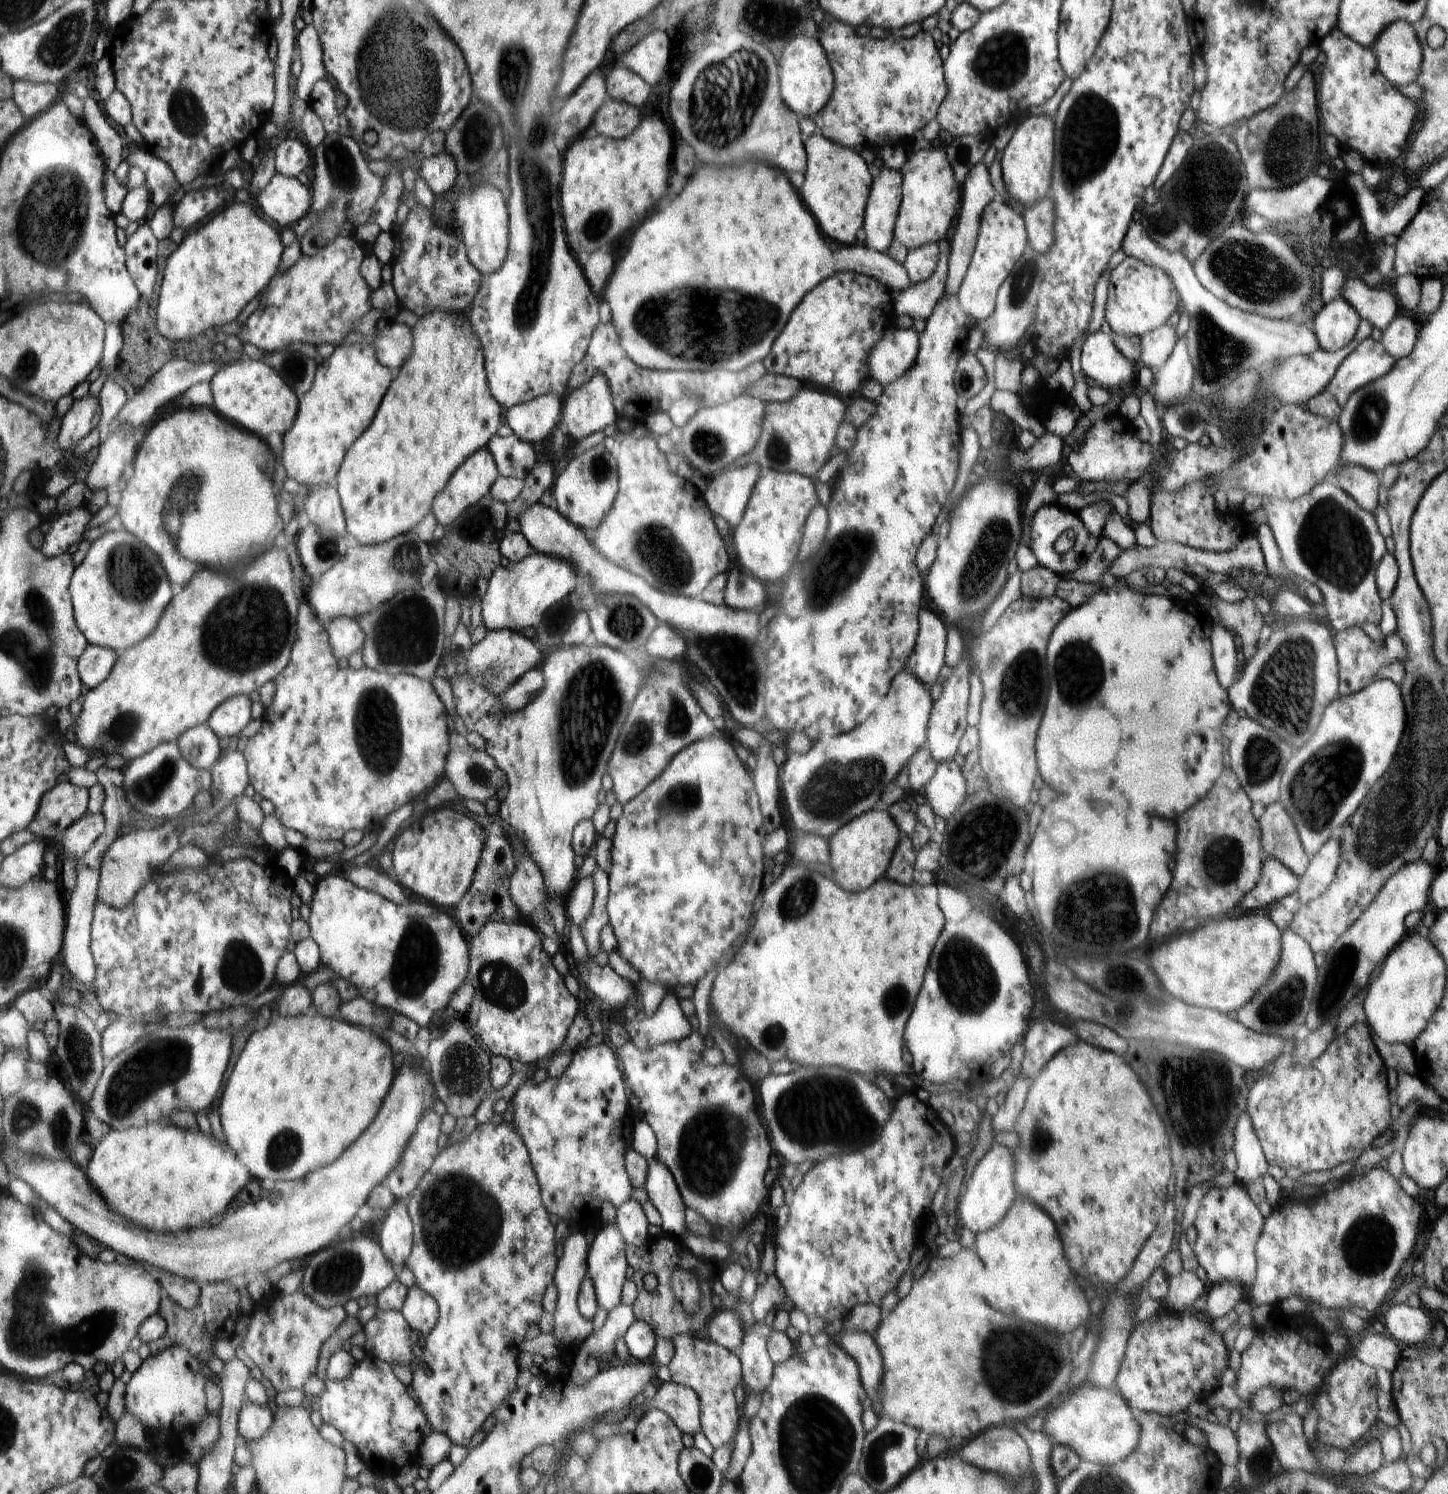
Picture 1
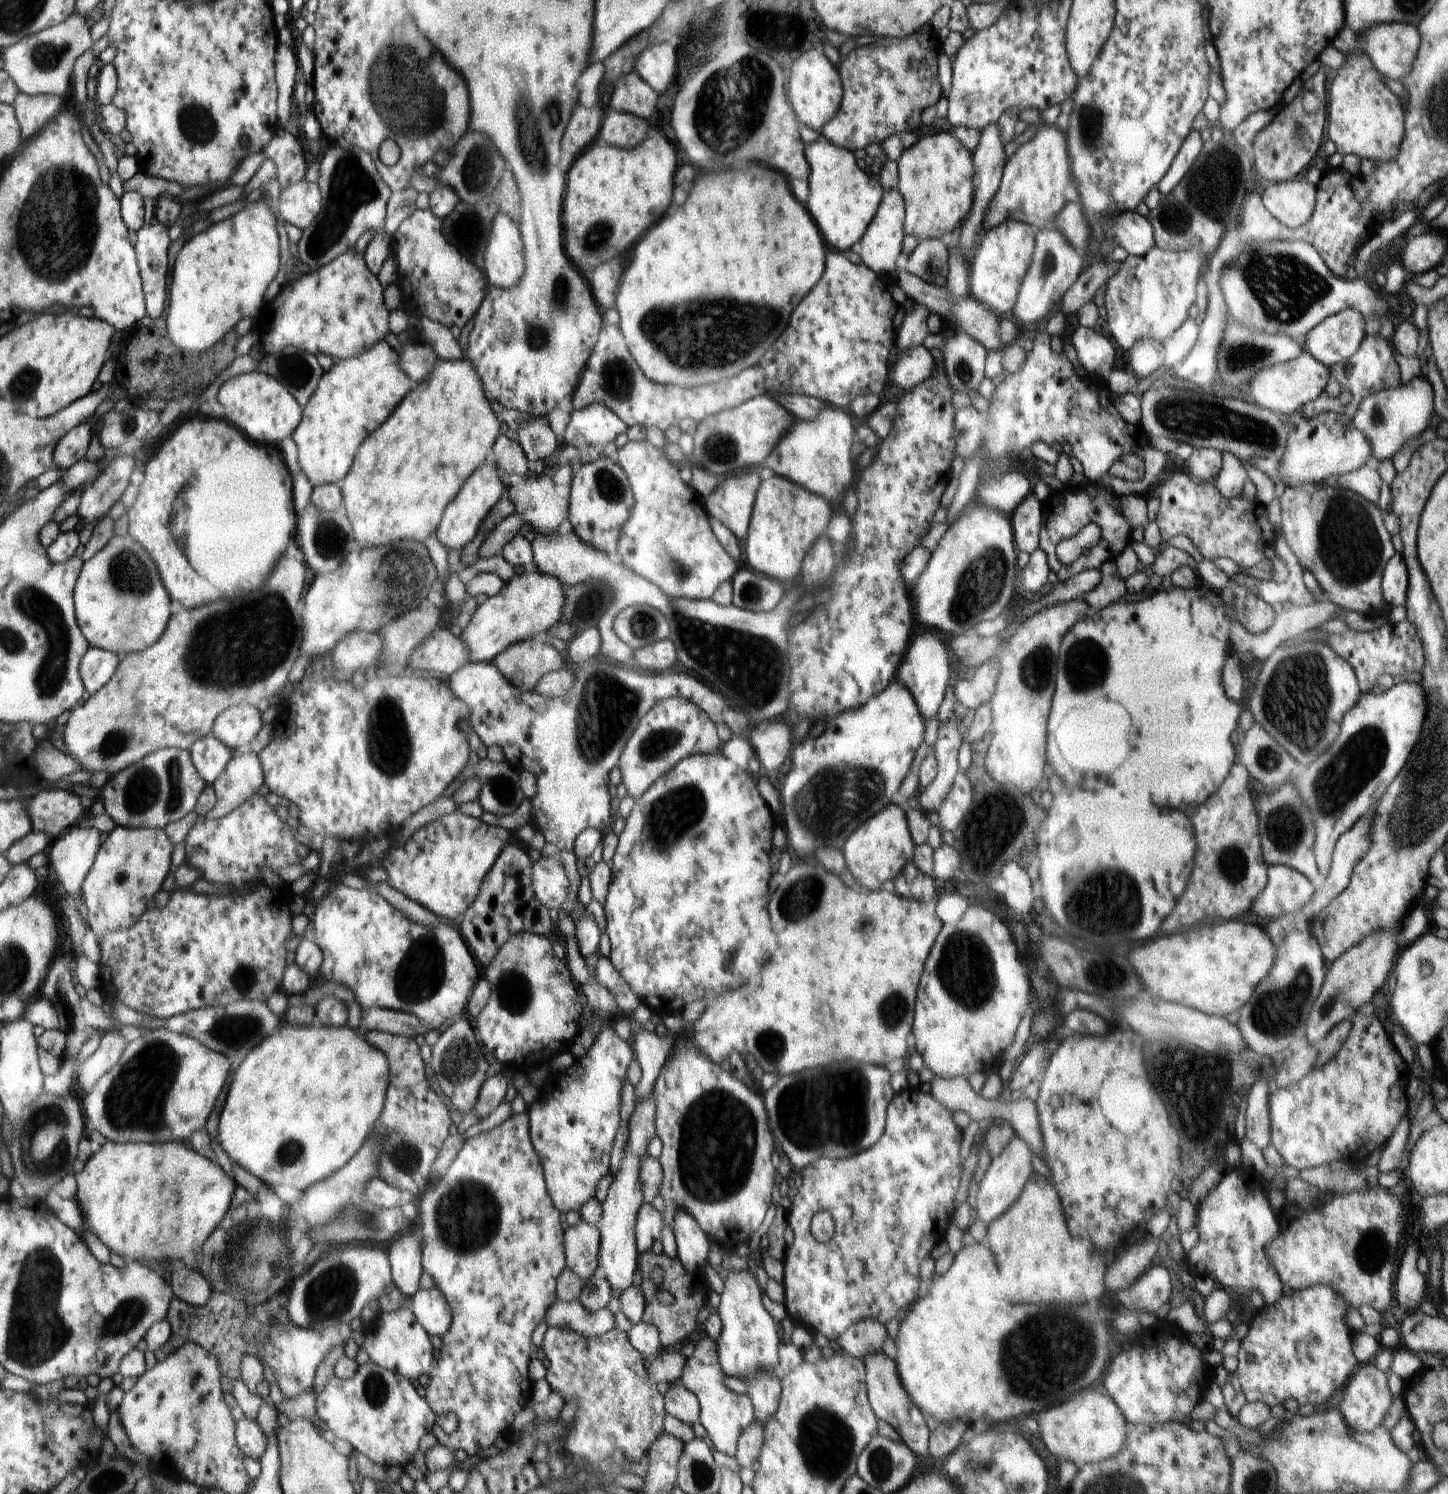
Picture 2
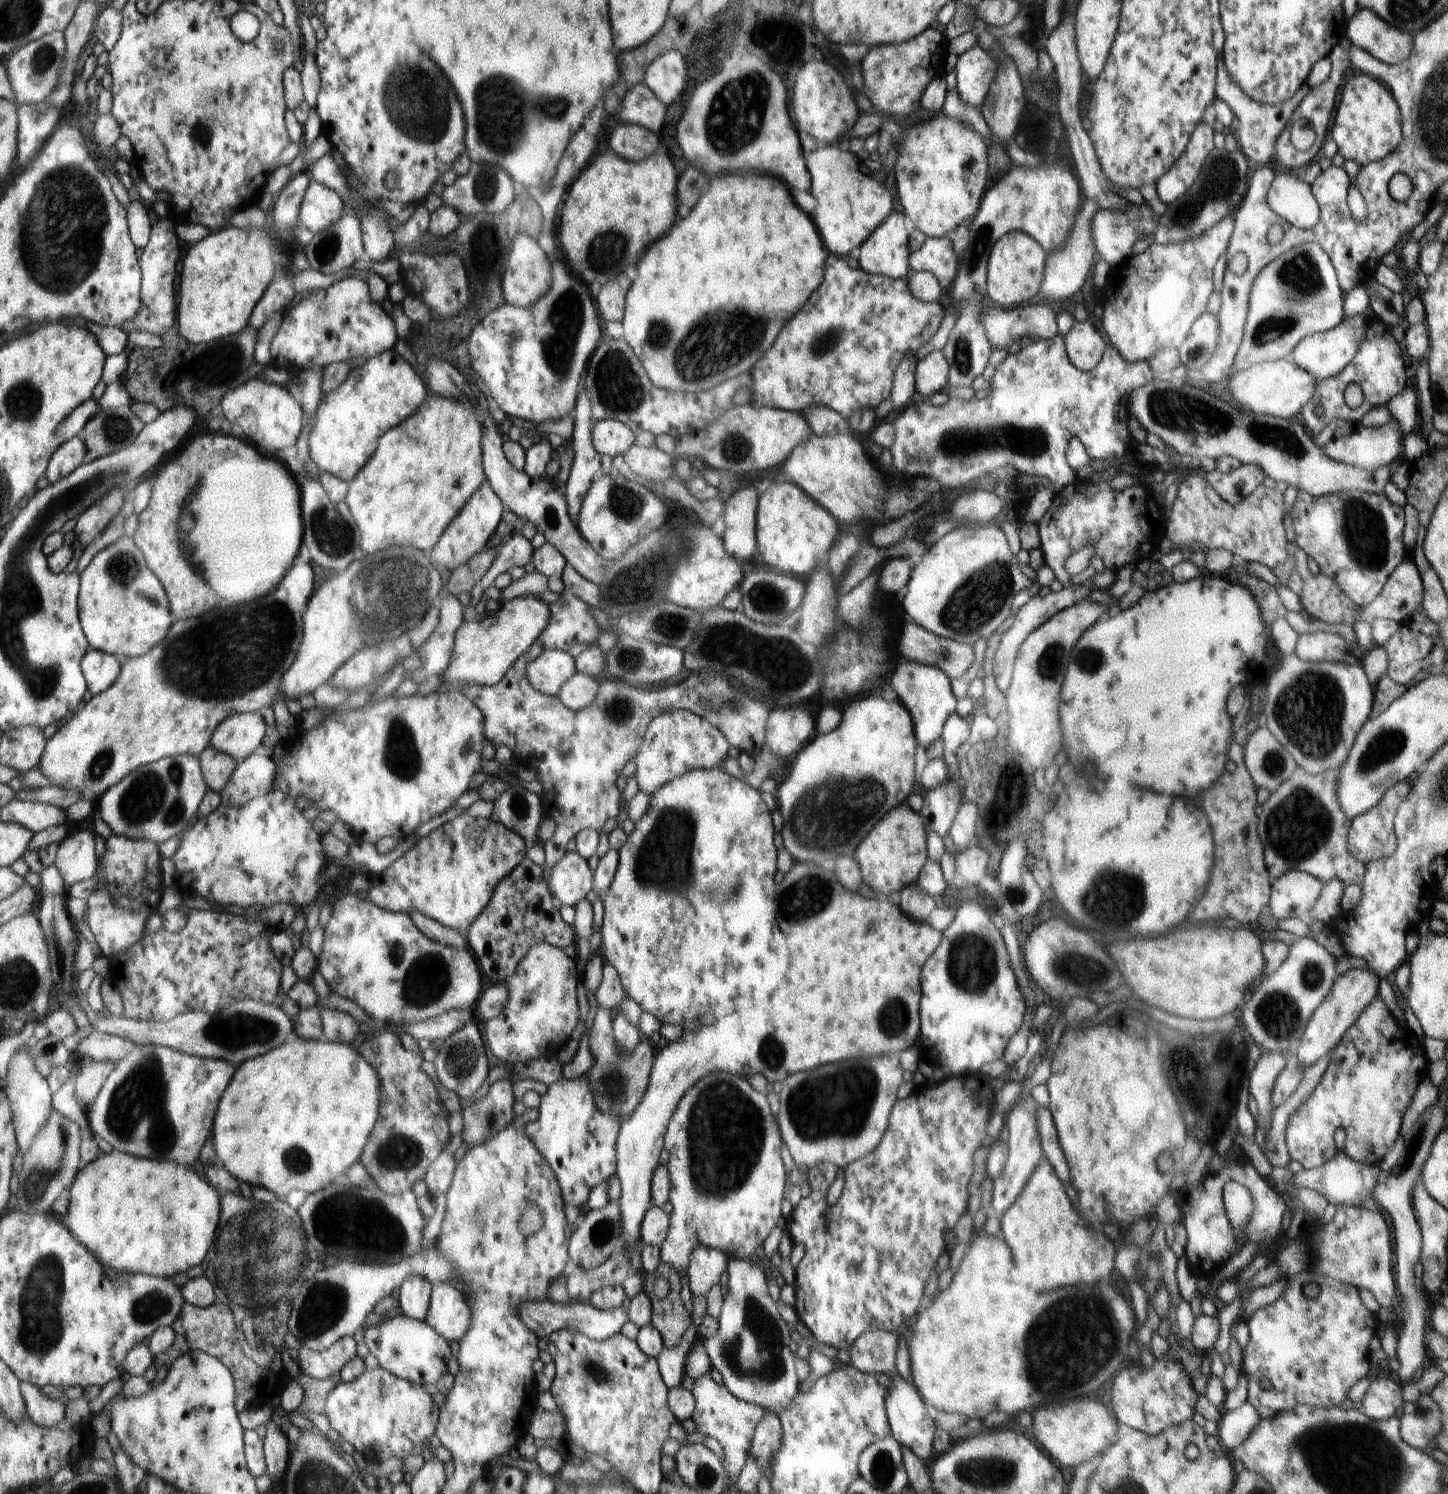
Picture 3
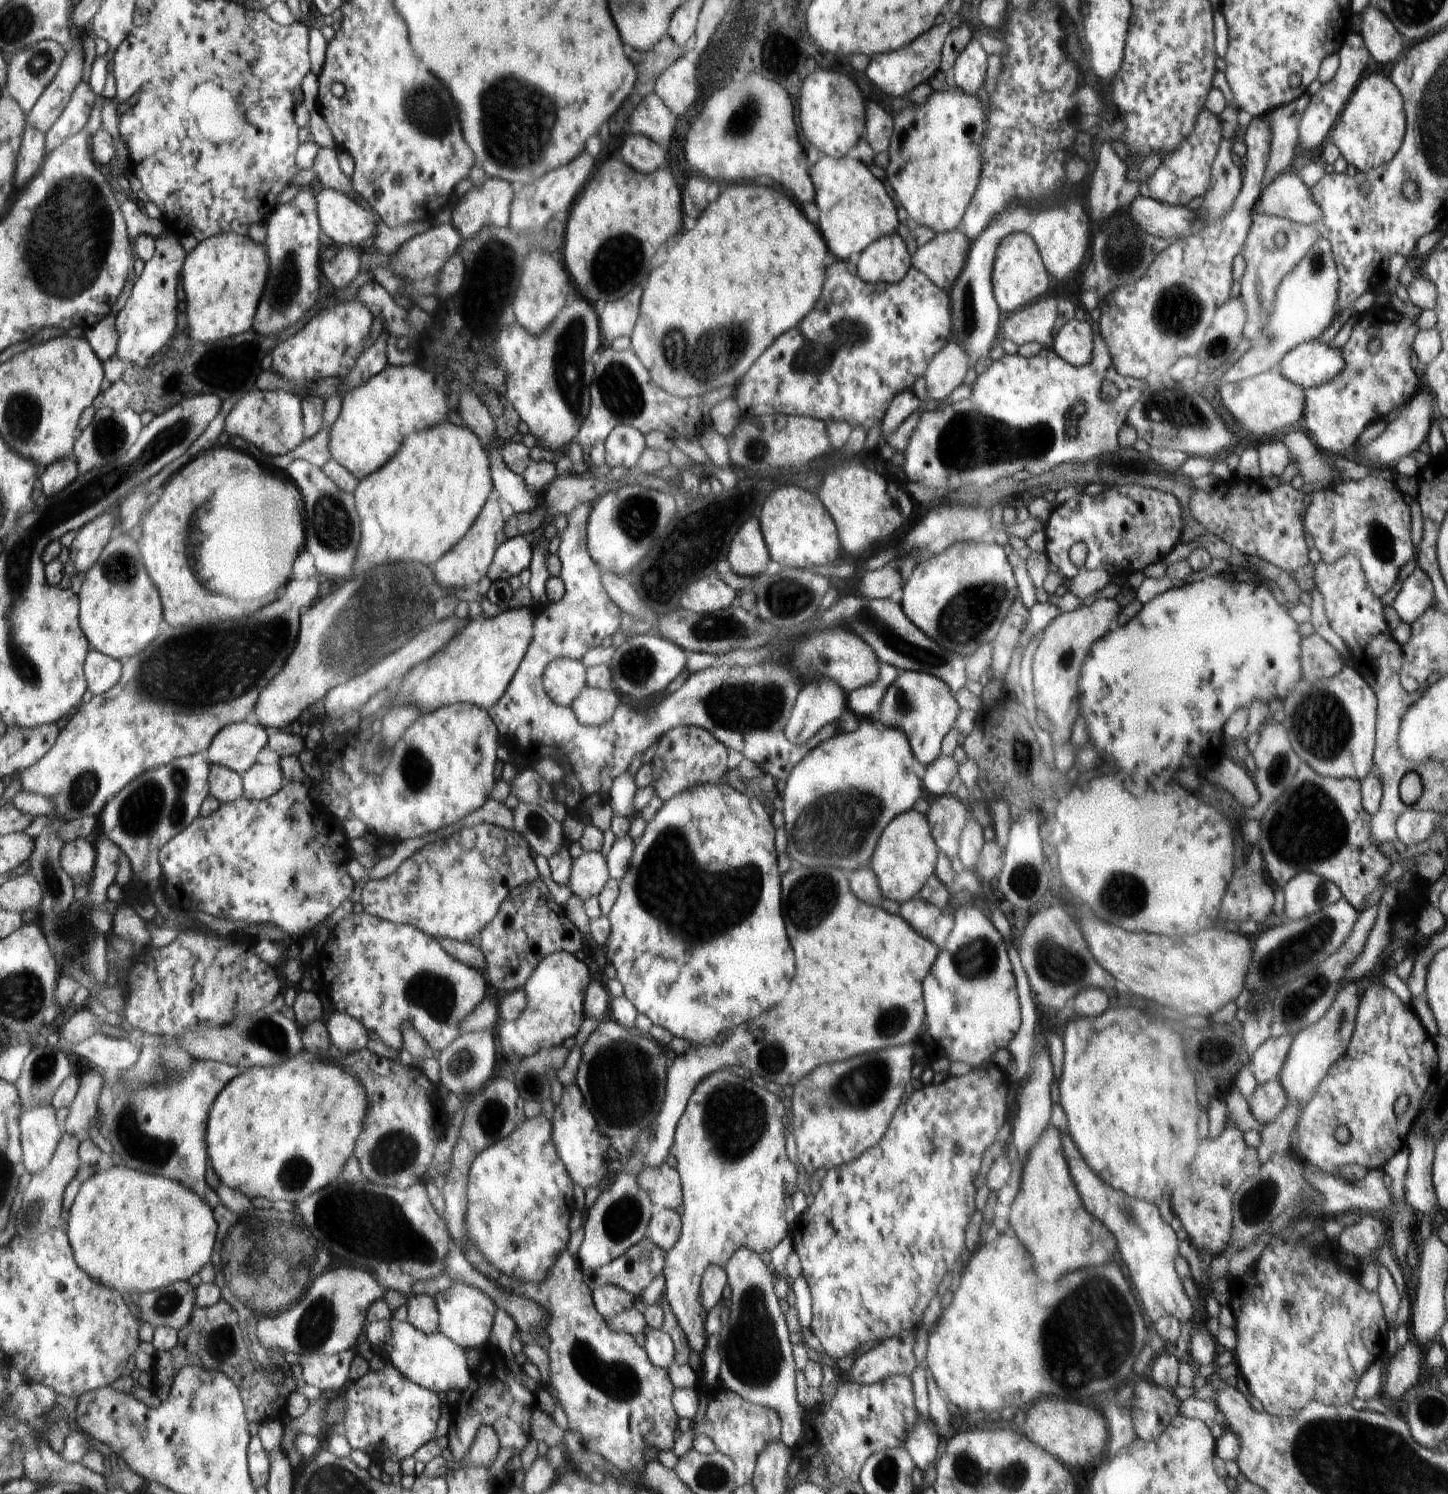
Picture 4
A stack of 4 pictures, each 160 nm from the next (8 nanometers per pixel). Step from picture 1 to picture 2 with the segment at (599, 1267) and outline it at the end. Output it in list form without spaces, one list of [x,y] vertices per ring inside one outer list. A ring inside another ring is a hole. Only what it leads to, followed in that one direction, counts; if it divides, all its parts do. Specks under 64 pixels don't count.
[[[654,1095],[644,1099],[633,1111],[629,1120],[629,1136],[623,1149],[622,1161],[618,1174],[613,1178],[613,1183],[609,1187],[608,1195],[602,1203],[602,1219],[596,1222],[599,1228],[600,1250],[599,1266],[605,1272],[613,1290],[623,1291],[632,1285],[632,1276],[639,1268],[637,1238],[634,1238],[634,1226],[637,1220],[645,1196],[643,1195],[643,1182],[641,1181],[641,1163],[646,1159],[647,1149],[651,1141],[658,1136],[656,1127],[657,1100]]]

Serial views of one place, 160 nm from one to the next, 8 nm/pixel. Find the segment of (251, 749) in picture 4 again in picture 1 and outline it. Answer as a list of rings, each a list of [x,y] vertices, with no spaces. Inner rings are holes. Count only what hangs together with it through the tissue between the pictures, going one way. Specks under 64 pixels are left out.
[[[246,695],[235,696],[216,708],[208,725],[219,737],[229,743],[233,742],[250,722],[250,706],[252,702]]]

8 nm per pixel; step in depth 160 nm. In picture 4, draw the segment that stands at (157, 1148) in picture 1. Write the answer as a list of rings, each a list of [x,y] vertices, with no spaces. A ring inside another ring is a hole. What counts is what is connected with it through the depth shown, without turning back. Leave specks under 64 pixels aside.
[[[124,1166],[96,1170],[85,1180],[71,1210],[65,1213],[63,1228],[69,1235],[77,1264],[90,1278],[135,1298],[144,1294],[144,1290],[164,1287],[168,1282],[188,1281],[192,1274],[198,1274],[198,1270],[210,1262],[218,1230],[212,1210],[198,1194],[172,1180],[138,1178],[132,1172],[124,1172]]]

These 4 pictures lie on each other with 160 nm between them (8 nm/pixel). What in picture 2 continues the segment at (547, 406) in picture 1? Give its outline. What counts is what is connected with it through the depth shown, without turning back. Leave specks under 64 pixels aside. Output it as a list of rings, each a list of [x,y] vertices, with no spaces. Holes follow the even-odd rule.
[[[545,417],[519,423],[518,442],[524,449],[530,465],[554,454],[561,440],[554,434]]]

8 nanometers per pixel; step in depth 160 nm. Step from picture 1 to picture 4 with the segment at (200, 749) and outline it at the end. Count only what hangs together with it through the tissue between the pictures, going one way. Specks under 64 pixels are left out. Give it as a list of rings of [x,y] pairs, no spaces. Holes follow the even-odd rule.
[[[220,765],[210,767],[210,794],[220,803],[234,803],[244,795],[244,777]]]

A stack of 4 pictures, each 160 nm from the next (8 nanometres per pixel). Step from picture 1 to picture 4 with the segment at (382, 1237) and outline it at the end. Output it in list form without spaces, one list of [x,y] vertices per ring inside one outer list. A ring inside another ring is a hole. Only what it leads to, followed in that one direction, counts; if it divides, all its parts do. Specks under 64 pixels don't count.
[[[412,1294],[407,1300],[408,1317],[407,1321],[426,1334],[434,1334],[439,1330],[439,1312],[437,1311],[436,1300],[426,1294]]]

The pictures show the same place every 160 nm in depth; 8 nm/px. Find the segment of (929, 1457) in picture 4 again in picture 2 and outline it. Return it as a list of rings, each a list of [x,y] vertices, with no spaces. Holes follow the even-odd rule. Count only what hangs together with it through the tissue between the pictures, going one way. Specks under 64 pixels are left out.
[[[885,1353],[868,1355],[864,1358],[867,1364],[867,1385],[869,1386],[869,1400],[878,1418],[890,1424],[901,1436],[905,1445],[919,1457],[929,1453],[929,1428],[924,1422],[924,1414],[912,1402],[902,1384],[896,1363]]]

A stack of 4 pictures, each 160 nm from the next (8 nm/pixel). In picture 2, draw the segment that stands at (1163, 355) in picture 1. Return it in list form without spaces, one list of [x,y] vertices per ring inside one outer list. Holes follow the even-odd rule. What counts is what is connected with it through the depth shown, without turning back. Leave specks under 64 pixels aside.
[[[1187,318],[1187,321],[1176,330],[1169,339],[1164,339],[1163,351],[1165,352],[1164,366],[1176,368],[1186,358],[1198,340],[1200,325],[1195,318]]]

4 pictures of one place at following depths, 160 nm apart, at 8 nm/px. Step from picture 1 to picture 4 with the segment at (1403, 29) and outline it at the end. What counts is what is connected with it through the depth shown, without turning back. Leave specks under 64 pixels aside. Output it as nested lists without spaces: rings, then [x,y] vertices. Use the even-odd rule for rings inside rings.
[[[1368,5],[1360,14],[1358,32],[1364,39],[1366,48],[1378,62],[1388,64],[1398,60],[1402,52],[1402,35],[1393,22],[1380,10]]]

